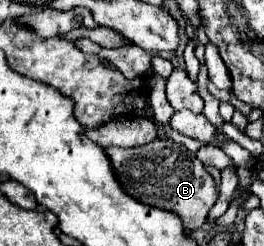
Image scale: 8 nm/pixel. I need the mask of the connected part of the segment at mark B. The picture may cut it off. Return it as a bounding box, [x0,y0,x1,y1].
[106,140,218,230]

